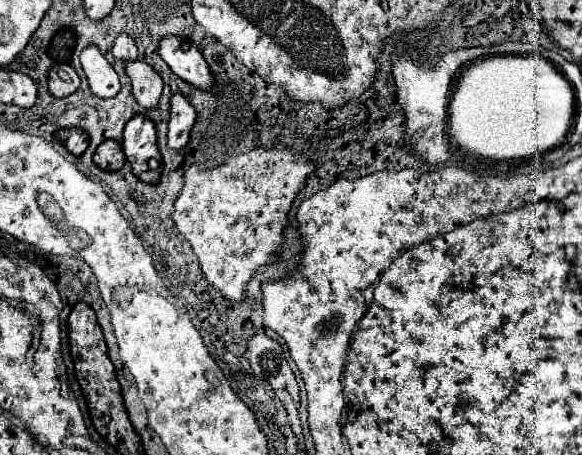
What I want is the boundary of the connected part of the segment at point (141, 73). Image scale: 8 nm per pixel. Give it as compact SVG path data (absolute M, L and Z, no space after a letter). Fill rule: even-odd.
M127 61L125 71L131 77L135 101L145 109L153 109L159 103L161 89L163 89L161 77L145 61Z

